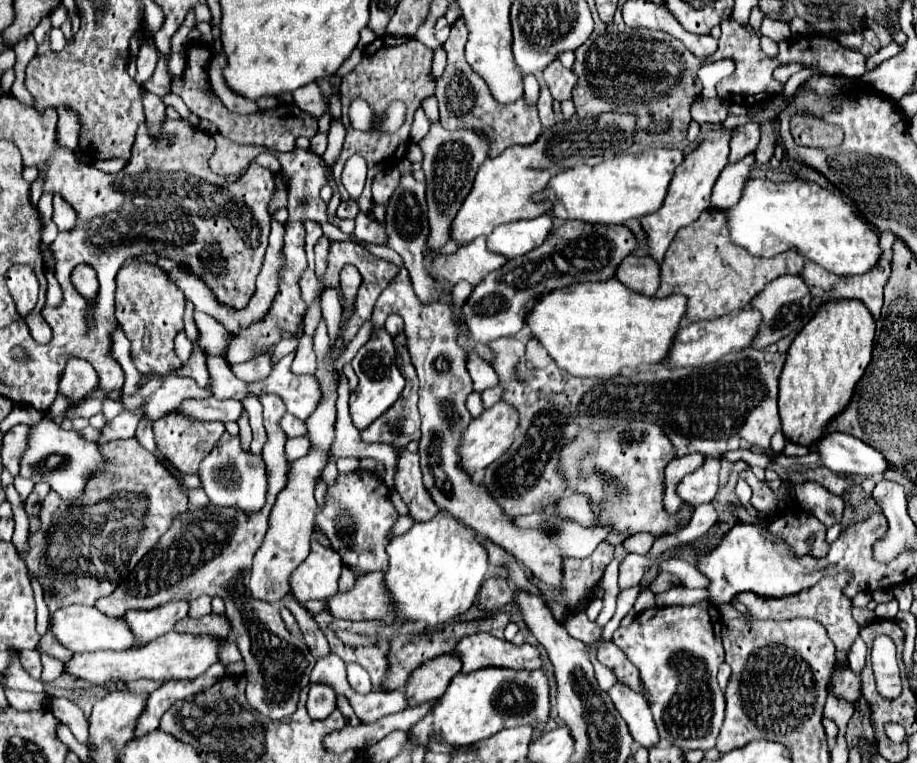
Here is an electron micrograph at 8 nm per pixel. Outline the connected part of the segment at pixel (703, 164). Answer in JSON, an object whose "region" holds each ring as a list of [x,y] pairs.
{"region":[[[712,130],[706,134],[706,140],[702,142],[702,146],[698,150],[694,150],[692,154],[688,154],[684,158],[684,162],[678,166],[678,170],[674,172],[674,178],[670,182],[668,194],[662,202],[662,206],[648,216],[642,216],[640,226],[646,232],[646,240],[648,240],[648,256],[652,260],[656,260],[658,264],[662,264],[662,258],[670,246],[670,242],[674,240],[676,232],[688,224],[692,224],[702,210],[710,208],[710,194],[714,188],[714,182],[718,180],[720,172],[724,170],[724,166],[728,164],[728,148],[730,142],[730,132],[728,130]]]}

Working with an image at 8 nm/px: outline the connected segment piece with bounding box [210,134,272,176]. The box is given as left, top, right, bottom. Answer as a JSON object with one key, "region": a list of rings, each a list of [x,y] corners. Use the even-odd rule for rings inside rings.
{"region":[[[222,134],[214,136],[216,140],[216,152],[210,158],[210,170],[216,174],[237,174],[243,176],[251,161],[262,152],[272,152],[267,148],[256,146],[242,146],[236,142],[230,142]]]}

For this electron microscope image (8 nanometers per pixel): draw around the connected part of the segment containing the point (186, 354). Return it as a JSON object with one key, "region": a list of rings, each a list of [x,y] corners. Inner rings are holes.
{"region":[[[184,330],[178,332],[174,340],[176,340],[176,354],[178,354],[178,358],[180,358],[182,362],[186,362],[186,360],[190,358],[190,354],[192,354],[192,344],[190,344],[190,340],[186,338]]]}

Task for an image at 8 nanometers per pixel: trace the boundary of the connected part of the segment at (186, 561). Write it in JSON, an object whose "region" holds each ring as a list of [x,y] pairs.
{"region":[[[262,394],[264,406],[264,428],[268,440],[264,444],[264,460],[267,468],[266,504],[258,514],[246,514],[236,506],[214,506],[188,508],[176,514],[170,530],[156,542],[156,546],[138,562],[138,566],[124,578],[114,594],[96,602],[96,608],[112,618],[120,618],[128,608],[152,610],[172,600],[196,600],[206,594],[210,598],[220,596],[226,602],[226,616],[230,618],[232,634],[246,664],[246,698],[252,708],[268,718],[284,718],[296,710],[300,690],[308,686],[310,672],[314,668],[314,656],[306,642],[286,630],[280,612],[268,604],[254,600],[248,590],[252,558],[264,542],[268,530],[268,516],[276,502],[276,494],[286,486],[288,466],[284,444],[288,436],[278,426],[278,418],[286,414],[282,398],[274,394]]]}

